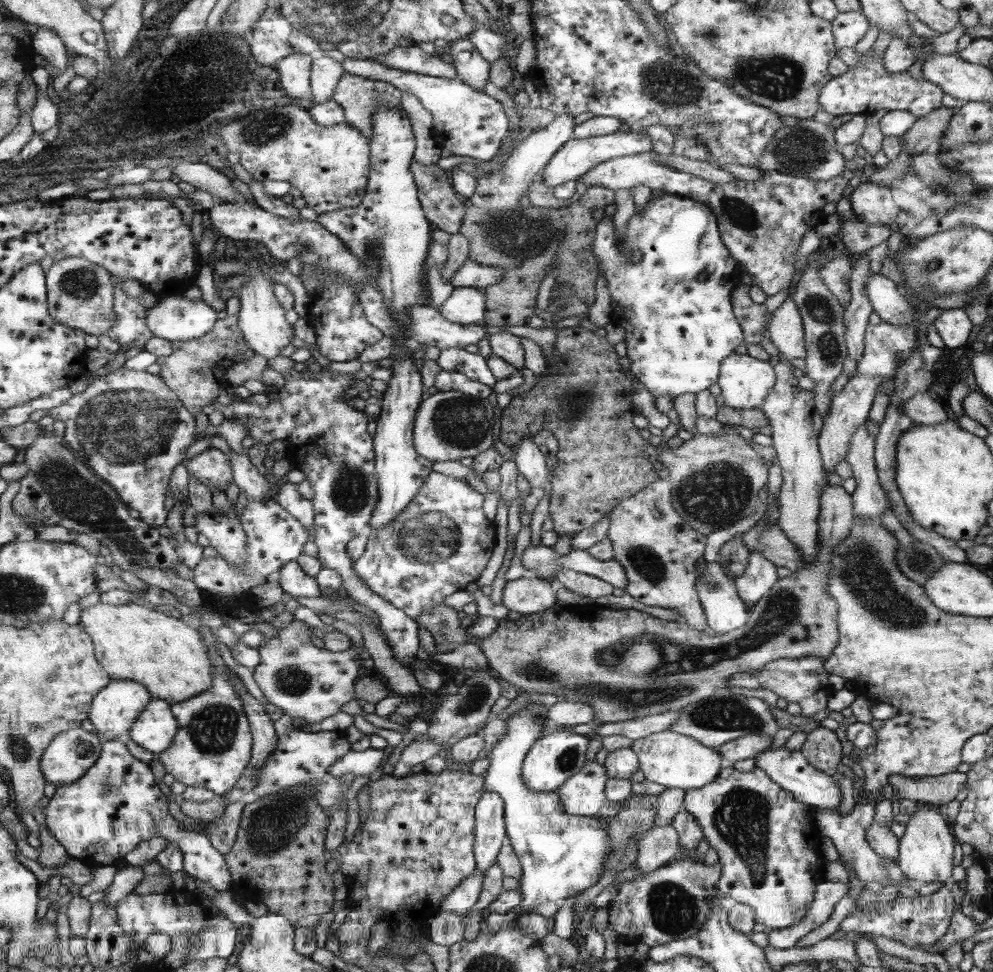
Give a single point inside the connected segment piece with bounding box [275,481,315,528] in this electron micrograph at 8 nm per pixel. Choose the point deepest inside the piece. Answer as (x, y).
(288, 496)

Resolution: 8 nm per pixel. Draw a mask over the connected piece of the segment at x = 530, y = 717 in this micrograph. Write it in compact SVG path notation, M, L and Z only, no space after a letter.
M528 704L506 720L509 729L497 745L487 752L490 765L484 773L486 790L497 792L503 800L505 832L510 839L512 848L519 858L522 874L519 878L519 891L523 895L520 910L526 914L534 912L538 904L544 902L562 902L566 898L576 897L581 891L594 886L604 872L603 862L611 849L611 836L608 835L608 824L598 814L594 816L578 816L563 810L559 795L554 792L536 792L527 786L522 775L524 757L530 752L532 745L544 729L543 718L546 717L544 705Z

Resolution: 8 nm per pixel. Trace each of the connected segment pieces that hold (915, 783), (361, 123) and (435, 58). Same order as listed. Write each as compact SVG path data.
M949 772L940 776L907 777L891 774L887 783L892 786L899 800L908 798L919 803L945 806L956 800L962 784L967 781L967 773Z
M342 73L332 99L344 109L345 124L356 128L370 142L372 115L380 107L400 107L402 91L376 80Z
M420 45L399 46L386 54L379 54L368 59L376 59L383 62L384 66L402 72L412 72L442 79L457 78L457 71L449 59L439 54L430 55L424 52Z

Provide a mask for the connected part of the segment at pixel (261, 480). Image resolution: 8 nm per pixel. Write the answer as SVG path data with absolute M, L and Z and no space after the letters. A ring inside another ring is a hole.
M234 451L226 453L229 456L234 470L234 484L247 496L247 500L261 500L271 498L273 495L273 484L268 477L260 475L258 469L248 458L248 455L240 455Z

